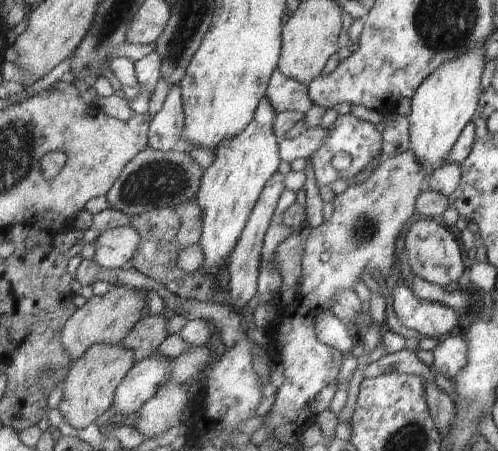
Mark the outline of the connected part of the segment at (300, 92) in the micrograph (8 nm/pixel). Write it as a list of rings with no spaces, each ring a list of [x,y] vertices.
[[[275,67],[271,72],[264,98],[275,113],[299,112],[305,114],[313,104],[307,96],[306,86],[291,78],[285,78]]]

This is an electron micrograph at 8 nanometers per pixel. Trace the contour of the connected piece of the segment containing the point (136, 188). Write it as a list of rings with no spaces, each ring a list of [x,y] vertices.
[[[149,147],[127,164],[106,198],[112,209],[128,216],[146,214],[157,208],[177,208],[195,197],[199,176],[198,164],[181,148],[176,151],[159,151]]]

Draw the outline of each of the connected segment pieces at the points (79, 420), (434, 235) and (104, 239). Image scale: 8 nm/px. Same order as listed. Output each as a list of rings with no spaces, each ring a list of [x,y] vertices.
[[[123,343],[93,346],[81,359],[71,364],[69,375],[65,378],[63,398],[57,407],[65,421],[79,431],[97,422],[114,406],[115,394],[135,364],[133,352],[127,350]]]
[[[421,217],[420,220],[415,220],[409,226],[403,244],[405,245],[403,252],[406,255],[405,261],[412,274],[439,288],[444,288],[451,282],[457,282],[464,270],[461,261],[463,253],[457,245],[455,236],[442,224],[436,224],[432,219]]]
[[[123,226],[115,228],[114,230],[107,230],[101,233],[94,241],[96,253],[93,259],[103,268],[107,269],[123,269],[123,266],[127,262],[132,261],[135,257],[135,252],[142,245],[142,236],[138,234],[138,231],[134,227]]]

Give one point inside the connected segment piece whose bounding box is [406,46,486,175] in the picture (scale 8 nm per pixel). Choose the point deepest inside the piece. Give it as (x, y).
(444, 103)

